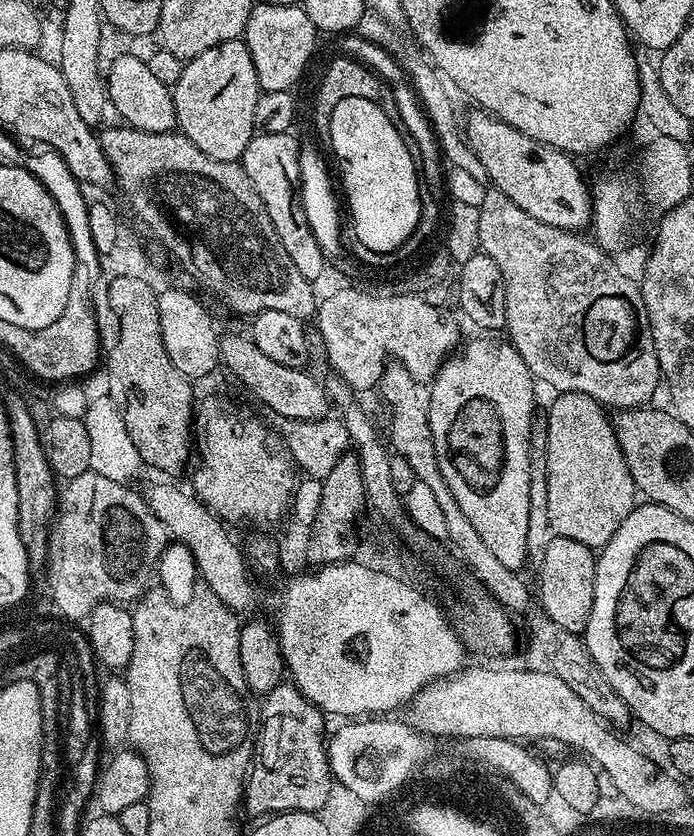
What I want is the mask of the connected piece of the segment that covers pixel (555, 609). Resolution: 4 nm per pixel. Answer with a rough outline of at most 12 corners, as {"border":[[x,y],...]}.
{"border":[[553,535],[538,603],[583,633],[594,606],[597,553]]}

